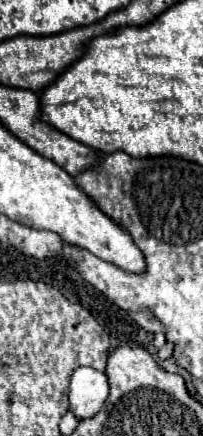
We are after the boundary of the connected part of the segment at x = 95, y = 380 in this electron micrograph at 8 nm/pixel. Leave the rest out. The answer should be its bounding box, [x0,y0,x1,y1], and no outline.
[70,368,108,420]

